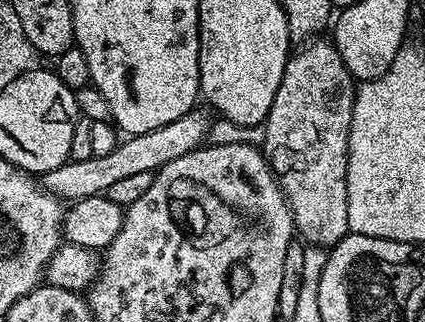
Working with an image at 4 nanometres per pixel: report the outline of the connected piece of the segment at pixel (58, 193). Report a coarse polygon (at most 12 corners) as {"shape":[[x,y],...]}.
{"shape":[[194,107],[155,131],[118,140],[106,156],[40,174],[72,203],[158,169],[206,144],[211,116]]}

